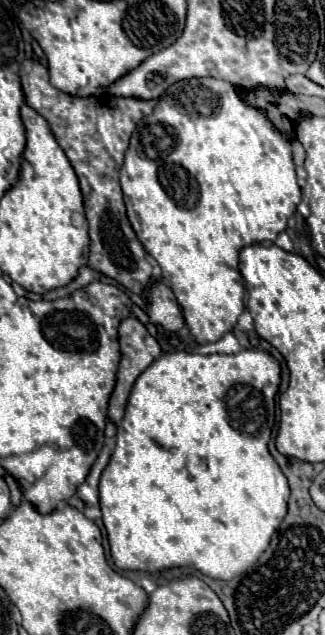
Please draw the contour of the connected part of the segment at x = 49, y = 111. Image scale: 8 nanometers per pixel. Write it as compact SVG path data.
M24 60L20 68L22 90L26 104L34 108L52 128L52 134L64 154L68 156L84 196L86 218L90 224L90 258L88 266L100 274L106 274L140 294L152 276L152 266L146 258L144 246L138 242L124 206L124 194L120 188L120 168L124 164L124 152L138 122L148 116L158 100L140 98L116 98L116 96L90 96L78 98L56 90L48 80L48 68L38 60Z

